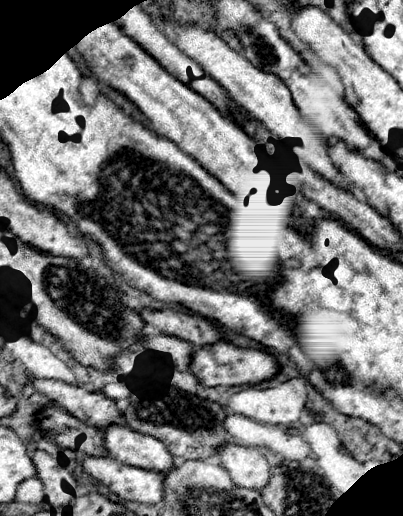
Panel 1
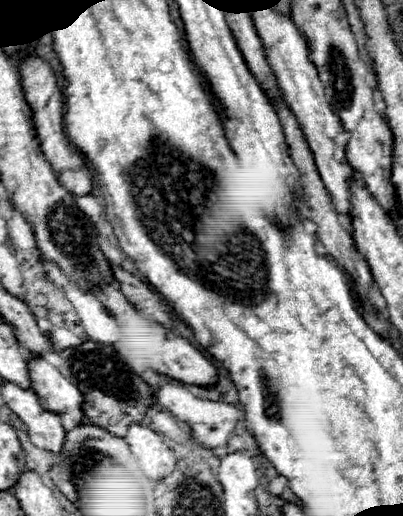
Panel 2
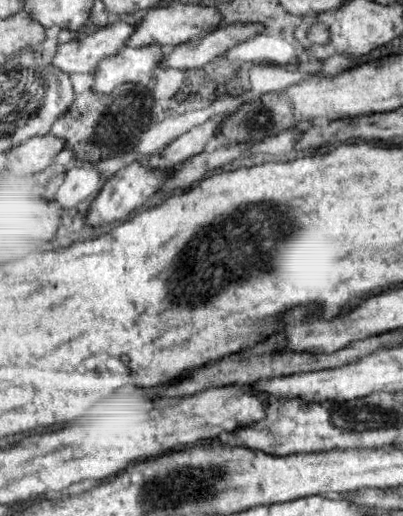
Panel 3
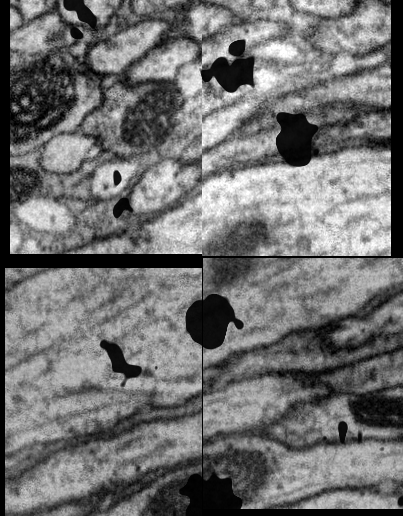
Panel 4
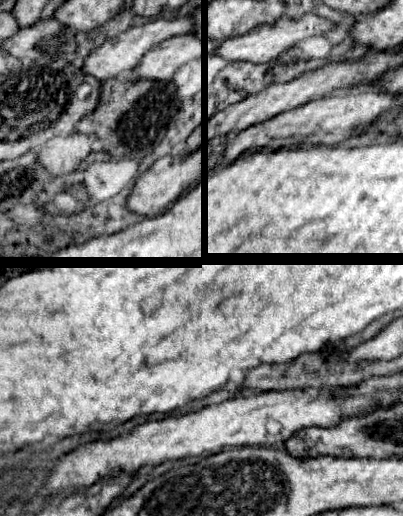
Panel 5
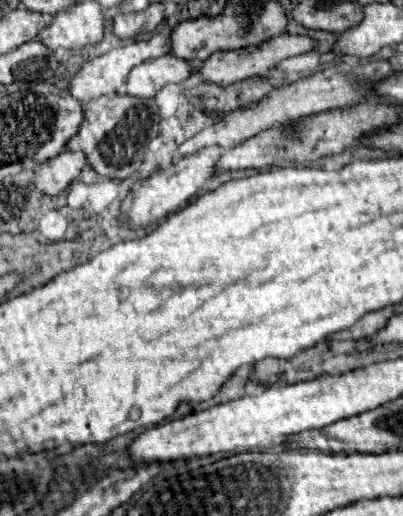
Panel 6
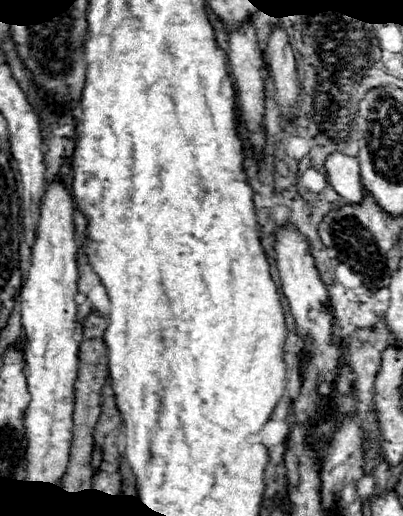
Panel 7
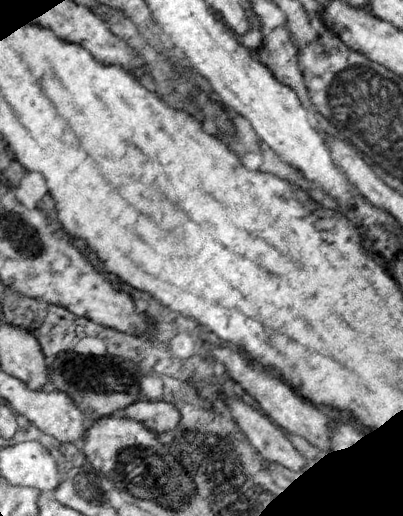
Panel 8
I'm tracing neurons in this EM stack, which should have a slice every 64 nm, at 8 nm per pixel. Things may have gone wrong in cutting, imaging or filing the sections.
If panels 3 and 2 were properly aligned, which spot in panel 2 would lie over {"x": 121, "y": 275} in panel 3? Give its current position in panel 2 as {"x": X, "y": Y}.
{"x": 246, "y": 333}

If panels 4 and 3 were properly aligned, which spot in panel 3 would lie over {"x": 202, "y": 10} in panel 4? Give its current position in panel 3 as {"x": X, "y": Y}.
{"x": 202, "y": 8}

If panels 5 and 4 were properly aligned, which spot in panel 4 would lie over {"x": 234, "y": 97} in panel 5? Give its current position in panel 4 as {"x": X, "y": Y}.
{"x": 211, "y": 102}

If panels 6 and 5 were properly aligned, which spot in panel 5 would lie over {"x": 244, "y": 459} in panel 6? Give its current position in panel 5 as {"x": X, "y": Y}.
{"x": 253, "y": 451}

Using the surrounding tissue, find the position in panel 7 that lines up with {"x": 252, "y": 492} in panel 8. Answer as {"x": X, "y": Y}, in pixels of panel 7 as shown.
{"x": 334, "y": 61}

